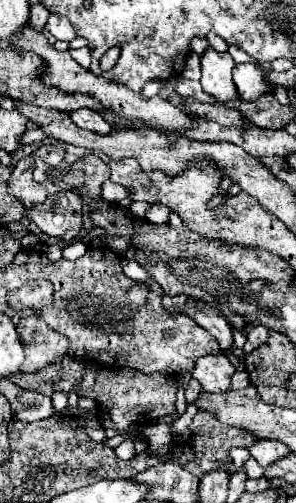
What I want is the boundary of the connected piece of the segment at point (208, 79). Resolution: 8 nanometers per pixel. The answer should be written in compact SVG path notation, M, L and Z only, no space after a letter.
M212 47L204 51L202 59L202 87L206 93L216 97L218 101L228 101L228 99L238 99L234 93L234 81L232 81L232 69L234 69L234 59L228 53L218 53Z

